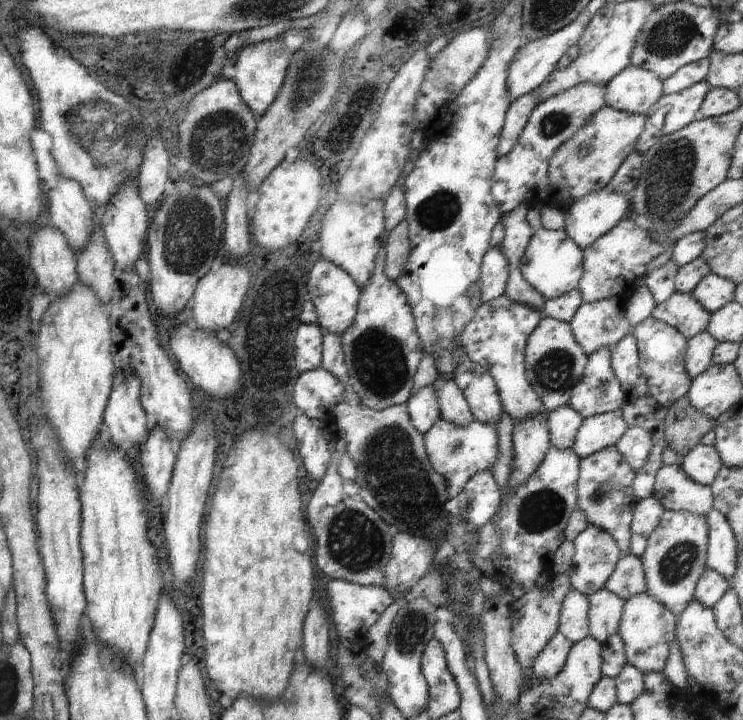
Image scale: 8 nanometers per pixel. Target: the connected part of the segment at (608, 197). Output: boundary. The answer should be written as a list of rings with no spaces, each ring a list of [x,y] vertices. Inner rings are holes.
[[[598,189],[587,193],[576,200],[569,208],[565,208],[564,231],[567,236],[582,250],[591,246],[598,238],[614,229],[631,209],[630,196],[619,191]]]

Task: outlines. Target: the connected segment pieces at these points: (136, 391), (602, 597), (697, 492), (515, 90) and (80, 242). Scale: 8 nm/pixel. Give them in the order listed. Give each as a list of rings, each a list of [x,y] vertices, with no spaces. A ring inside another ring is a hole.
[[[120,370],[120,374],[114,374],[102,416],[114,448],[127,450],[133,444],[142,445],[148,436],[149,419],[142,408],[140,395],[140,380],[134,372]]]
[[[606,588],[594,592],[588,598],[589,635],[604,644],[618,632],[624,601]]]
[[[663,465],[655,476],[654,498],[666,511],[688,511],[704,516],[714,509],[710,486],[690,480],[680,465]]]
[[[576,20],[567,24],[564,28],[536,38],[536,40],[528,40],[528,42],[514,54],[514,60],[508,66],[508,89],[511,97],[511,102],[518,99],[520,96],[525,96],[534,91],[544,80],[557,68],[558,61],[564,56],[564,53],[577,44],[583,30],[586,30],[588,22],[586,20]]]
[[[60,172],[56,188],[52,188],[52,190],[48,190],[46,193],[52,224],[62,232],[62,236],[64,236],[66,242],[70,244],[73,250],[84,250],[88,238],[94,232],[94,206],[84,196],[80,184],[70,180],[70,178],[64,178],[62,172]]]

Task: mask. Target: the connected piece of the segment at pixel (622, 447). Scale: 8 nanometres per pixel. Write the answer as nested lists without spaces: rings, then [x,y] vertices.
[[[630,427],[616,444],[618,452],[624,460],[634,468],[642,468],[650,456],[652,441],[649,432],[640,427]]]

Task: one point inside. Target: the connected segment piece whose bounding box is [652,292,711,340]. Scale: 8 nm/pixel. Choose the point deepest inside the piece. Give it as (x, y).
(681, 311)

